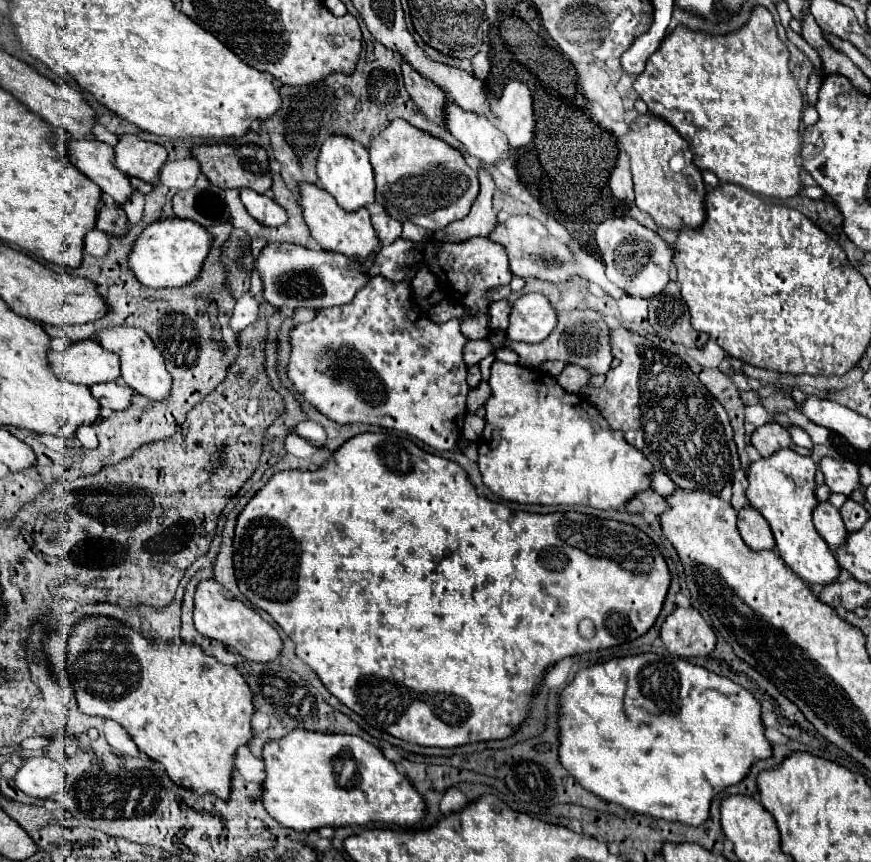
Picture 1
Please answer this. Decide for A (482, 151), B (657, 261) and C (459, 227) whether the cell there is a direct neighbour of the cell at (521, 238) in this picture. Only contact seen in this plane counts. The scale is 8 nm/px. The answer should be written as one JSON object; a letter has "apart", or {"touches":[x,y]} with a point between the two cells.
{"A":"apart","B":{"touches":[603,262]},"C":{"touches":[492,229]}}

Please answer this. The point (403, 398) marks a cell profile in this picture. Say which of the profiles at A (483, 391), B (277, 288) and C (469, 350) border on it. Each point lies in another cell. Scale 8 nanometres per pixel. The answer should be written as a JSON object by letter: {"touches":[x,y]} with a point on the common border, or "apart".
{"A":{"touches":[466,400]},"B":{"touches":[346,302]},"C":{"touches":[462,354]}}

